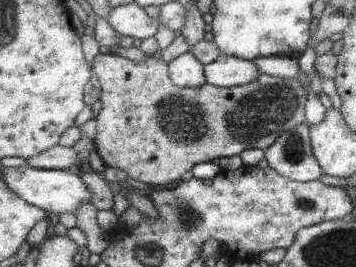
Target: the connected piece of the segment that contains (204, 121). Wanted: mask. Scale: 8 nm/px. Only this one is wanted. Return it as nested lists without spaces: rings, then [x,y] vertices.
[[[115,53],[97,54],[92,68],[102,87],[102,104],[96,116],[95,148],[106,166],[121,168],[128,176],[149,186],[171,184],[183,178],[197,164],[214,158],[240,156],[249,149],[267,150],[287,132],[307,123],[307,92],[298,78],[263,74],[245,86],[221,88],[204,84],[199,88],[181,88],[169,75],[169,63],[158,55],[137,62]]]

